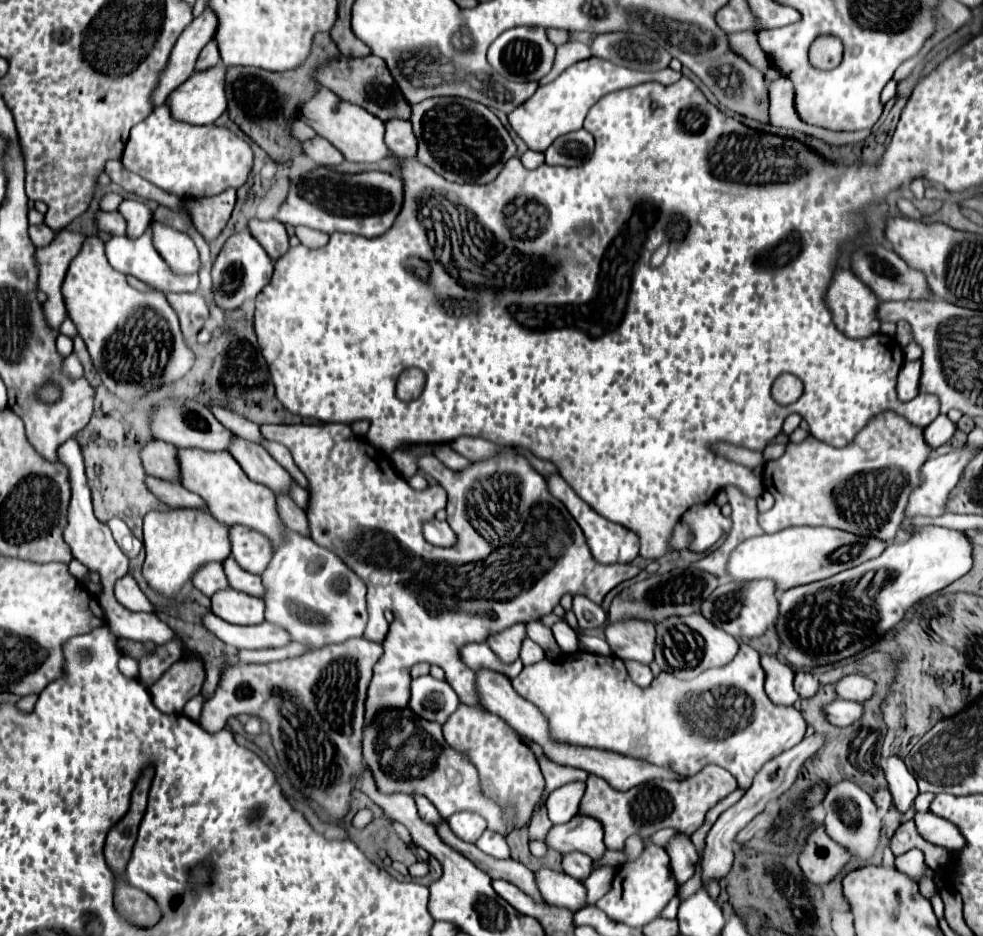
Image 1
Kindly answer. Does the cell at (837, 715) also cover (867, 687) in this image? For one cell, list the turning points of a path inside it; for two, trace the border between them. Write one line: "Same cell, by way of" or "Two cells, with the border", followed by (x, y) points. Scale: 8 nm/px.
Two cells, with the border (837, 698), (844, 698), (847, 700), (857, 701), (858, 703), (863, 704)

